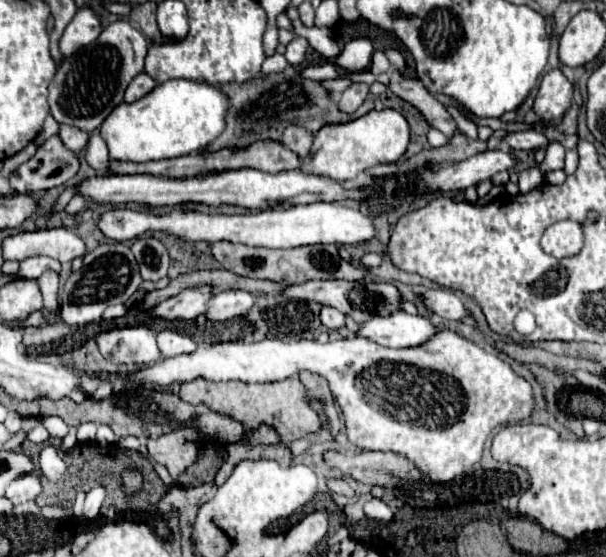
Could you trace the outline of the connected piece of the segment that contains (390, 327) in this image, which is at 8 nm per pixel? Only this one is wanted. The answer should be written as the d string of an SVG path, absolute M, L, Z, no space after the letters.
M403 311L391 313L387 317L371 317L369 321L359 325L357 335L371 339L373 343L385 347L415 347L417 343L425 343L429 335L437 333L437 327L431 325L429 319L419 315L407 315Z

